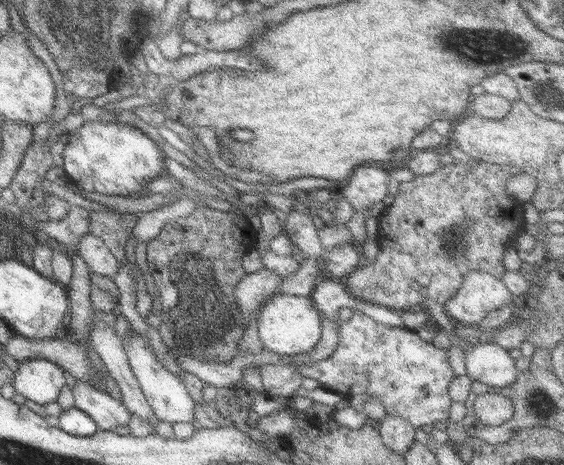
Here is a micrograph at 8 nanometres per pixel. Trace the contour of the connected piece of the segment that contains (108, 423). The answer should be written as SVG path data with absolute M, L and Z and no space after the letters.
M77 380L70 388L74 397L74 406L83 410L97 427L104 431L114 431L119 426L127 426L132 417L131 412L120 401L114 399L104 390L98 390L87 383Z

